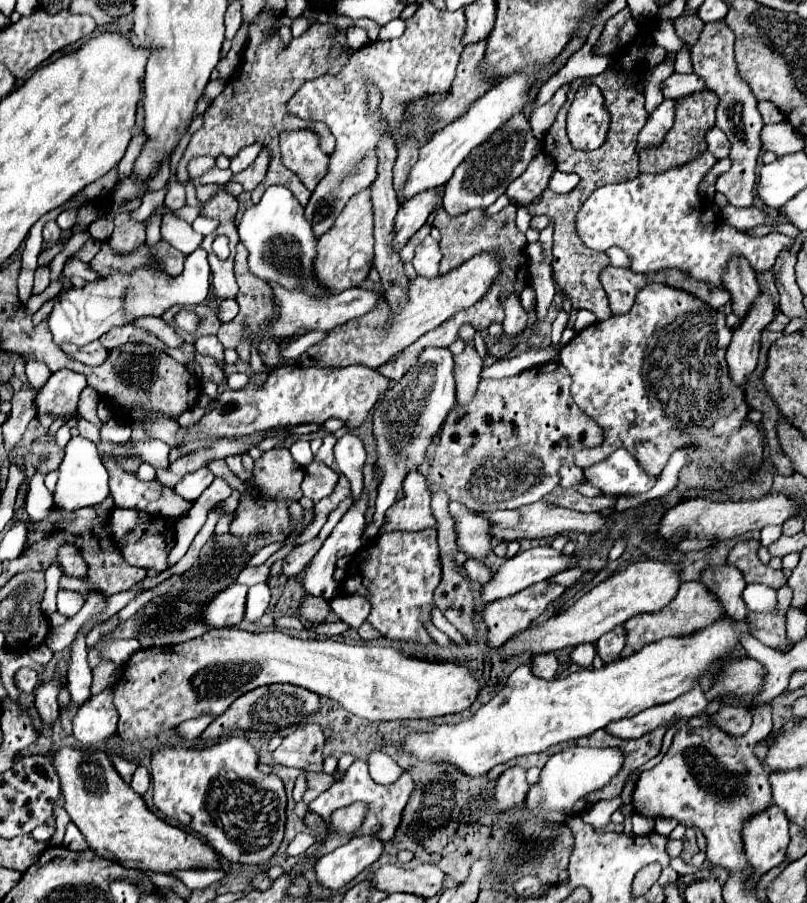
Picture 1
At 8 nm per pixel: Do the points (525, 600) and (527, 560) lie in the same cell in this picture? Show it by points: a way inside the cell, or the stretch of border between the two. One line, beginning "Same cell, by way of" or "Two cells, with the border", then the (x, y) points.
Two cells, with the border (487, 604), (511, 597), (527, 589), (530, 585), (535, 585), (549, 579)

